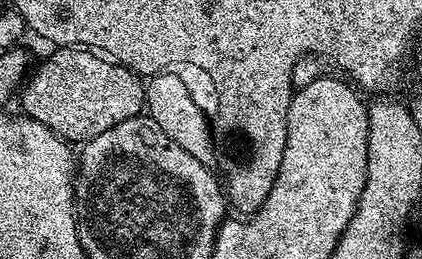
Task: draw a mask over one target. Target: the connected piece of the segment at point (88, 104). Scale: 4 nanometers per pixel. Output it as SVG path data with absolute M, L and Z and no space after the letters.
M54 47L51 52L21 88L20 111L27 119L48 125L71 145L81 145L108 133L120 121L137 119L143 114L147 86L143 76L93 49Z

